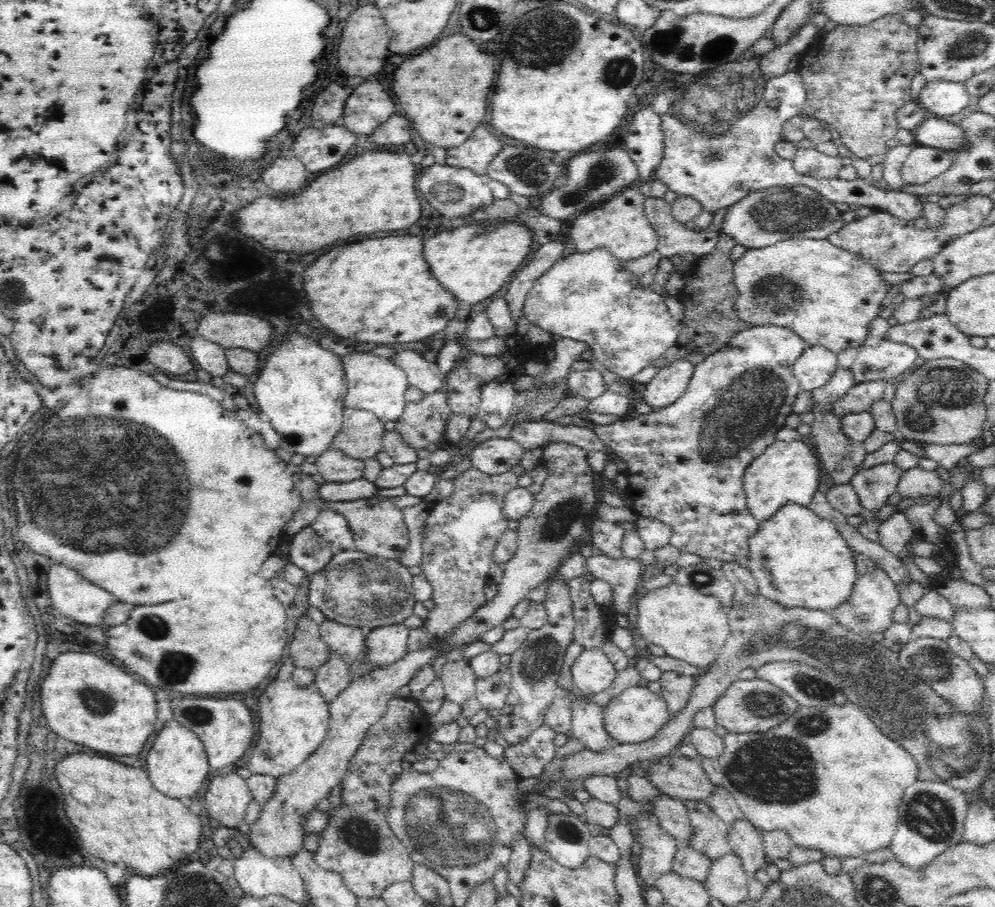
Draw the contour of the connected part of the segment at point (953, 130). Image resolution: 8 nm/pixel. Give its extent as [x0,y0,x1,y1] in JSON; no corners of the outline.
[914,117,967,153]

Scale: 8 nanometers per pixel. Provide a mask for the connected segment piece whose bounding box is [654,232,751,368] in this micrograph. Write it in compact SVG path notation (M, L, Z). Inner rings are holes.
M719 232L716 248L707 255L696 258L691 269L684 274L685 281L683 289L678 295L683 302L682 320L679 322L680 334L677 341L659 359L655 366L662 368L680 360L689 360L692 364L700 364L712 352L718 352L728 344L740 330L750 328L750 323L745 323L736 312L737 288L733 278L734 263L730 259L730 250L734 248L735 242L727 234ZM720 340L720 346L718 346Z

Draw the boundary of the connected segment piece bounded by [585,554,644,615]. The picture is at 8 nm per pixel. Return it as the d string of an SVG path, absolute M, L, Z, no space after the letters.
M606 555L589 556L585 562L585 572L591 572L595 578L605 580L612 587L614 603L610 608L616 615L627 615L631 594L635 592L640 576L641 561L637 558L610 558Z

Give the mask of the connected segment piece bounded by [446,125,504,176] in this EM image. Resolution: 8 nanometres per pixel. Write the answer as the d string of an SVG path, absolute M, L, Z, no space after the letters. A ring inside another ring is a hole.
M481 125L460 146L447 148L446 165L467 168L476 174L486 176L485 172L491 160L503 148L500 140Z

